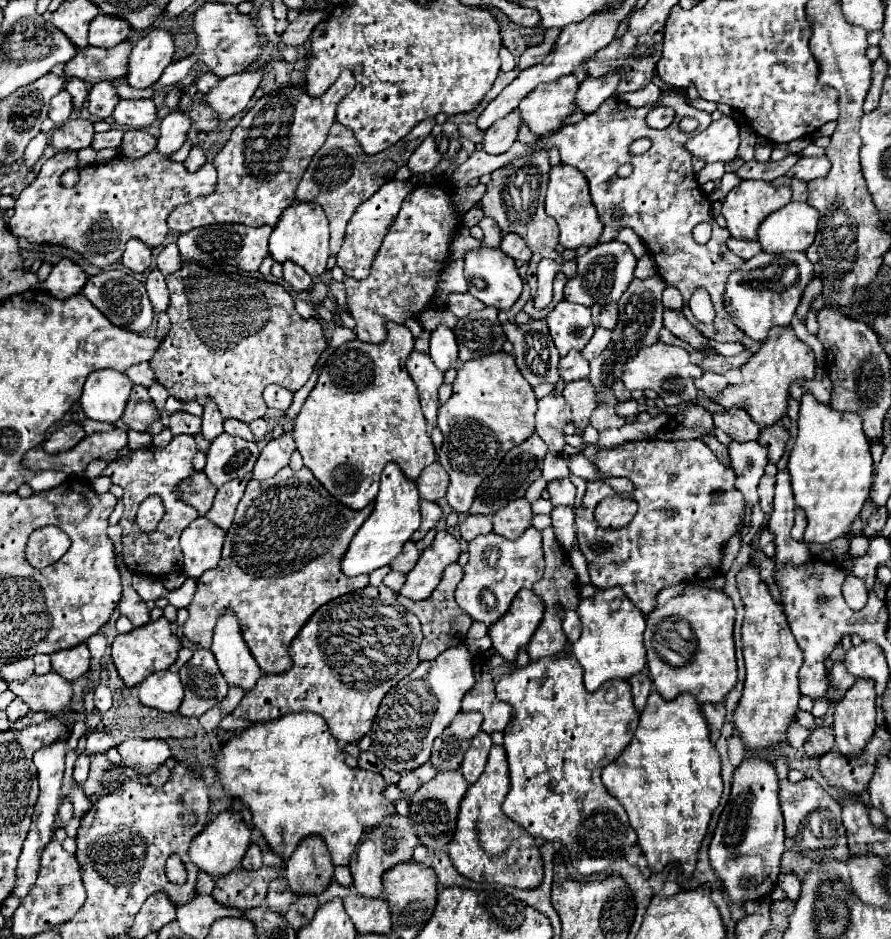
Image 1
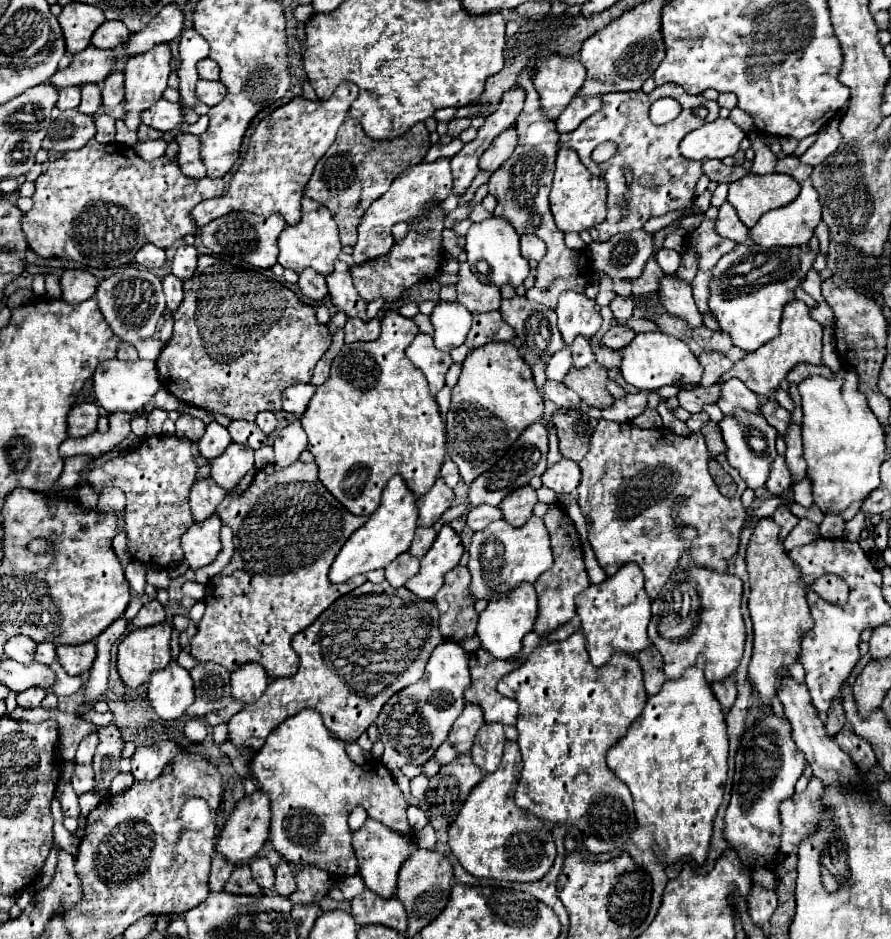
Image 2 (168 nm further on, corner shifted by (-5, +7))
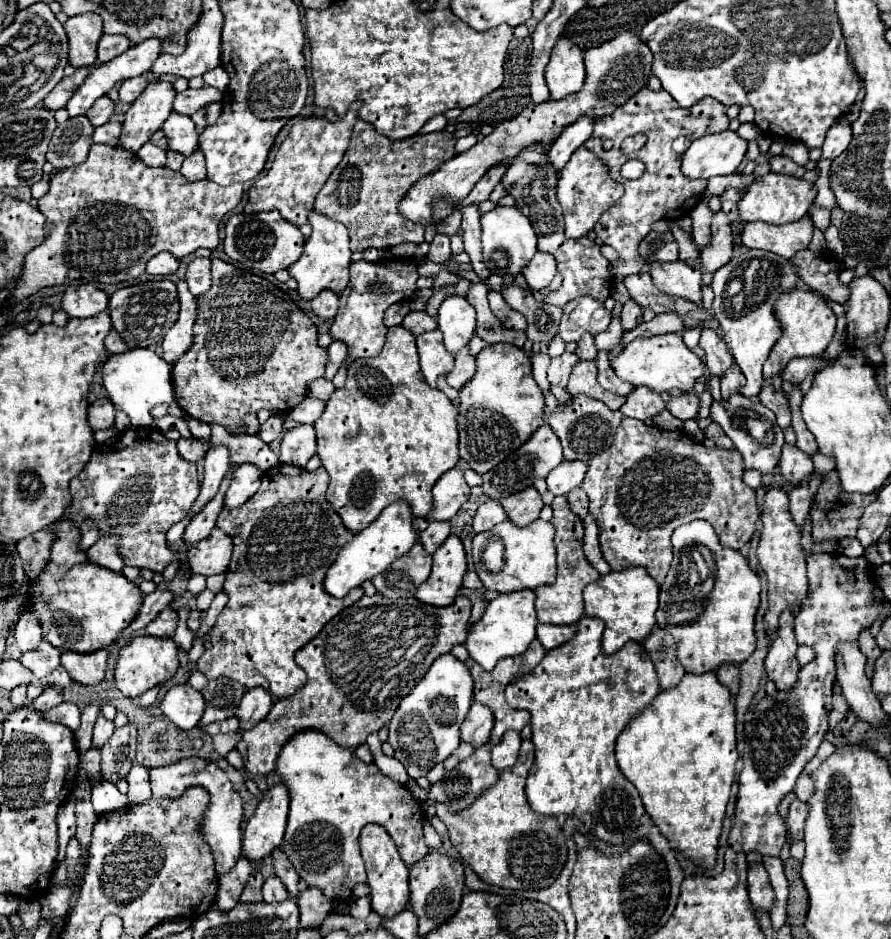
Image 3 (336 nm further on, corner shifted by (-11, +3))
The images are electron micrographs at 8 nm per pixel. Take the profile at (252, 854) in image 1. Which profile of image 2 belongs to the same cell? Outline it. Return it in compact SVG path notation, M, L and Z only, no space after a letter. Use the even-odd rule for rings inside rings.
M256 858L250 864L252 868L252 878L256 880L256 884L260 884L264 894L270 894L274 890L274 868L268 864L266 858Z

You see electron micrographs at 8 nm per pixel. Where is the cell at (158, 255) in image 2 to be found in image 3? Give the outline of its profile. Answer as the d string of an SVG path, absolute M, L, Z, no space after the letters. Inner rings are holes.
M158 252L146 264L146 272L148 274L168 276L168 274L174 274L176 270L178 270L178 260L174 256L170 256L170 252Z

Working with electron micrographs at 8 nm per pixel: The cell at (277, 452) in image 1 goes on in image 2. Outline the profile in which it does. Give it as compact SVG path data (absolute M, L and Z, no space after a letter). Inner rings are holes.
M298 420L292 422L290 426L282 428L274 440L276 464L282 468L294 464L300 458L300 454L306 450L306 442L308 442L306 432Z

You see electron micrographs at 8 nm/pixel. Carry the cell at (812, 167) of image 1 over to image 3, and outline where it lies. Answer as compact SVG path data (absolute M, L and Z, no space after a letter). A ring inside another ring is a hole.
M840 118L838 122L834 122L834 126L828 130L824 146L822 146L822 158L820 160L834 160L836 156L840 156L848 144L852 140L852 130L850 130L850 122L846 118Z

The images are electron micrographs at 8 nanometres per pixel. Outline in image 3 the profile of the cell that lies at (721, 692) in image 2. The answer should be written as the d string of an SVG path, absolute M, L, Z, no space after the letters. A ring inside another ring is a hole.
M722 664L716 674L718 674L718 680L724 686L728 686L728 690L732 692L732 696L736 696L738 690L740 690L740 672L738 672L738 666L734 666L734 664Z

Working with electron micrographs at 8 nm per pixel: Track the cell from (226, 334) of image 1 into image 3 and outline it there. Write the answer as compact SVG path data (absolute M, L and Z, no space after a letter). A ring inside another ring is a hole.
M212 260L212 286L210 286L208 292L198 296L196 302L198 302L198 314L196 314L196 322L194 322L194 342L186 350L186 354L182 354L178 358L178 362L172 366L174 396L176 396L176 402L182 406L182 410L188 416L198 418L198 420L202 420L206 424L222 424L228 432L232 432L236 428L236 424L244 424L246 432L258 432L260 424L258 424L256 414L260 410L282 410L282 412L292 410L294 406L298 406L308 396L310 382L324 376L326 362L328 362L328 350L318 344L318 328L312 324L310 316L292 298L288 298L286 292L272 286L266 278L260 278L260 276L256 276L252 272L240 272L236 266L232 266L232 264L224 262L224 260Z

